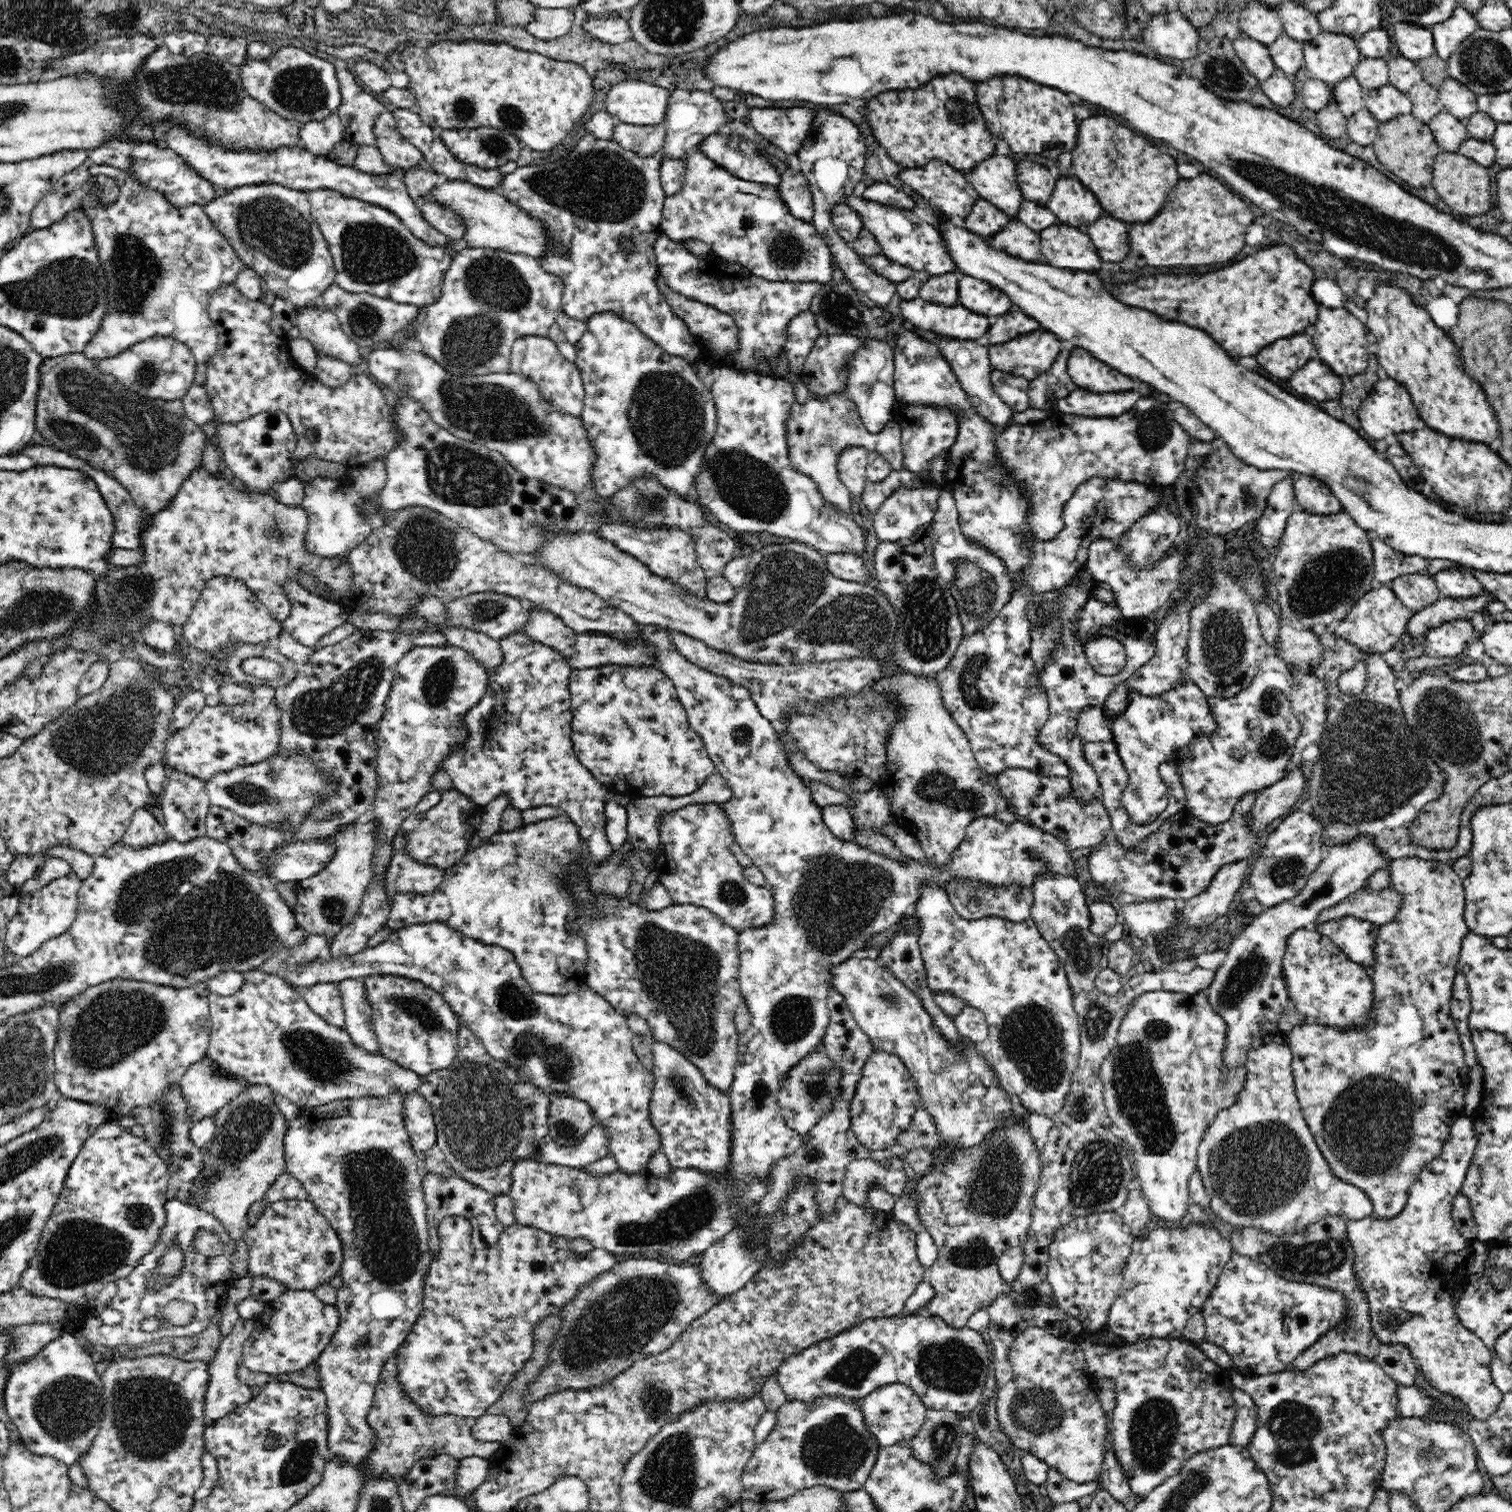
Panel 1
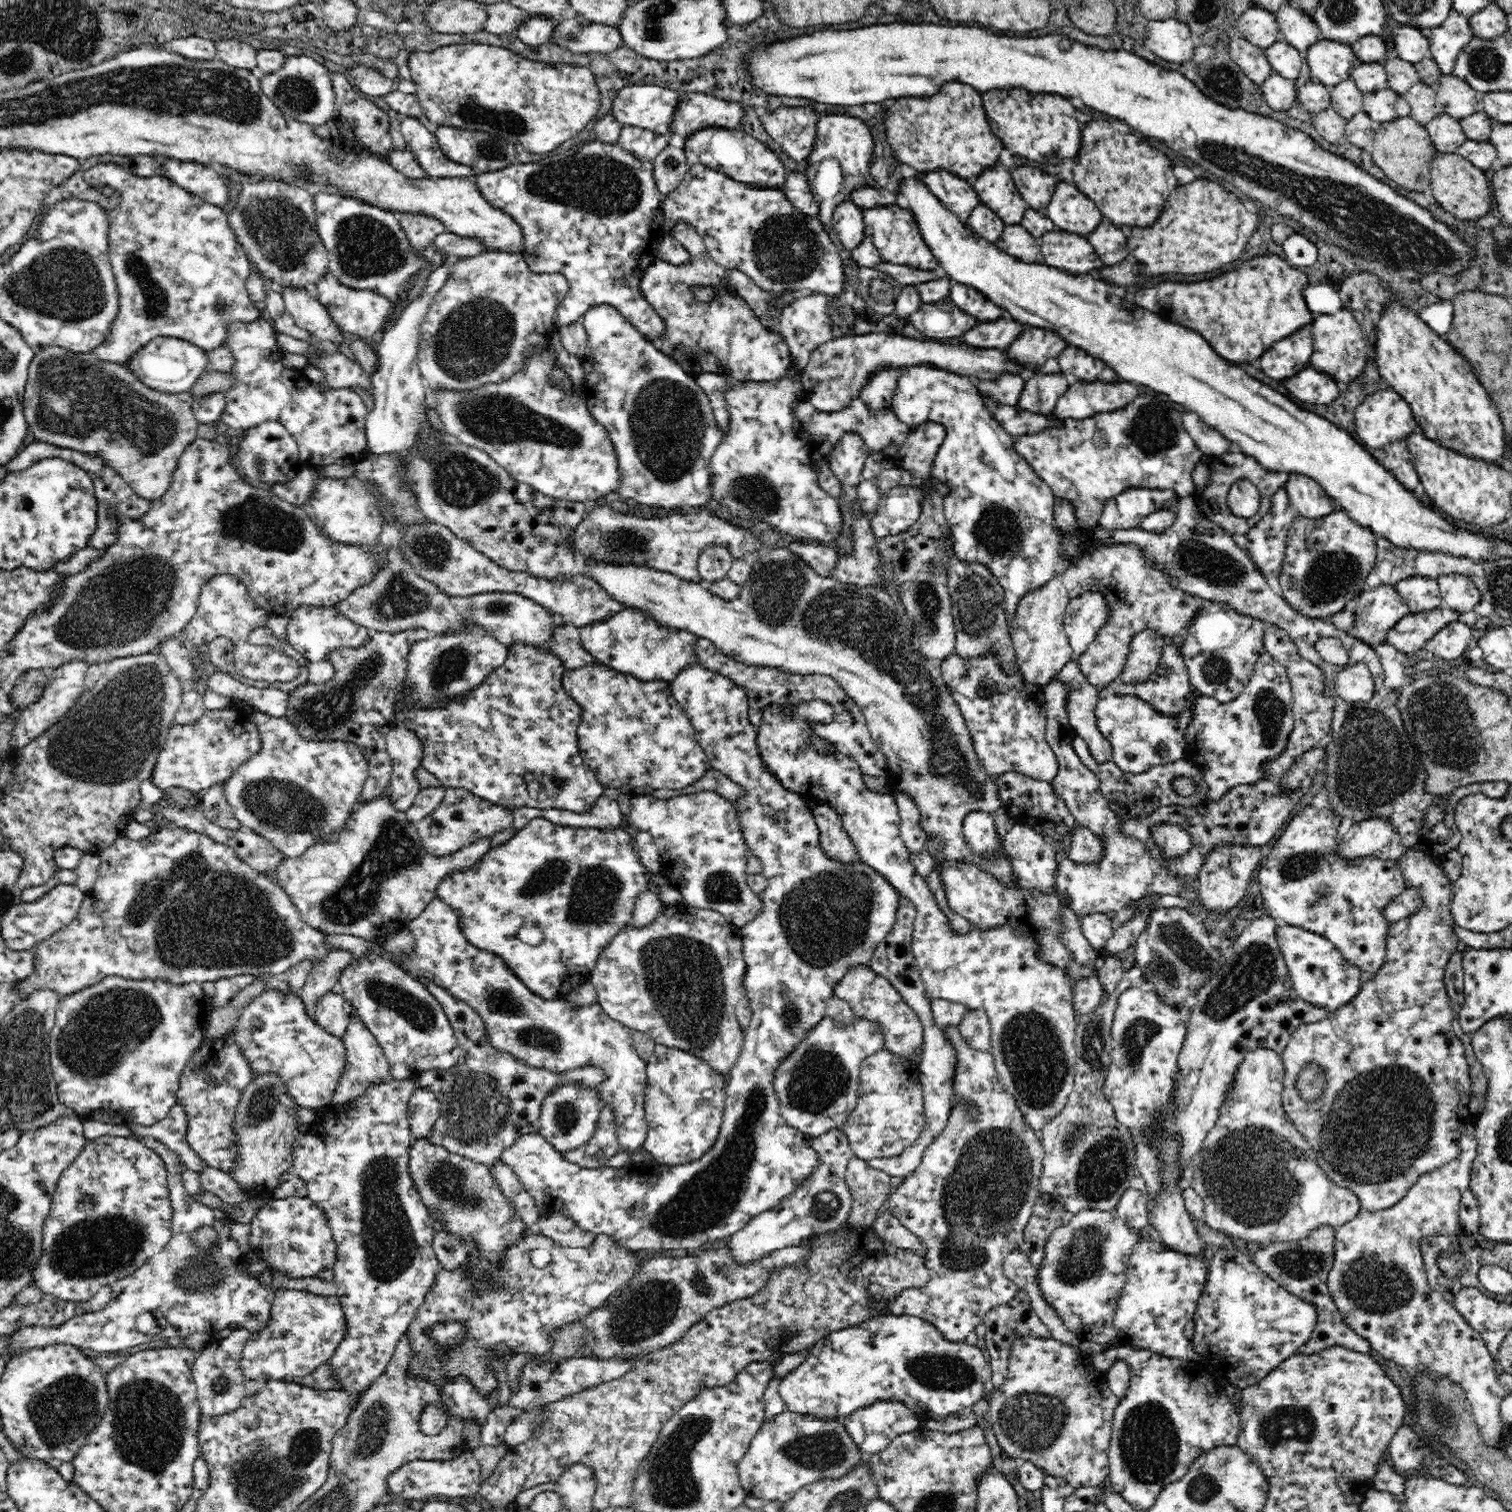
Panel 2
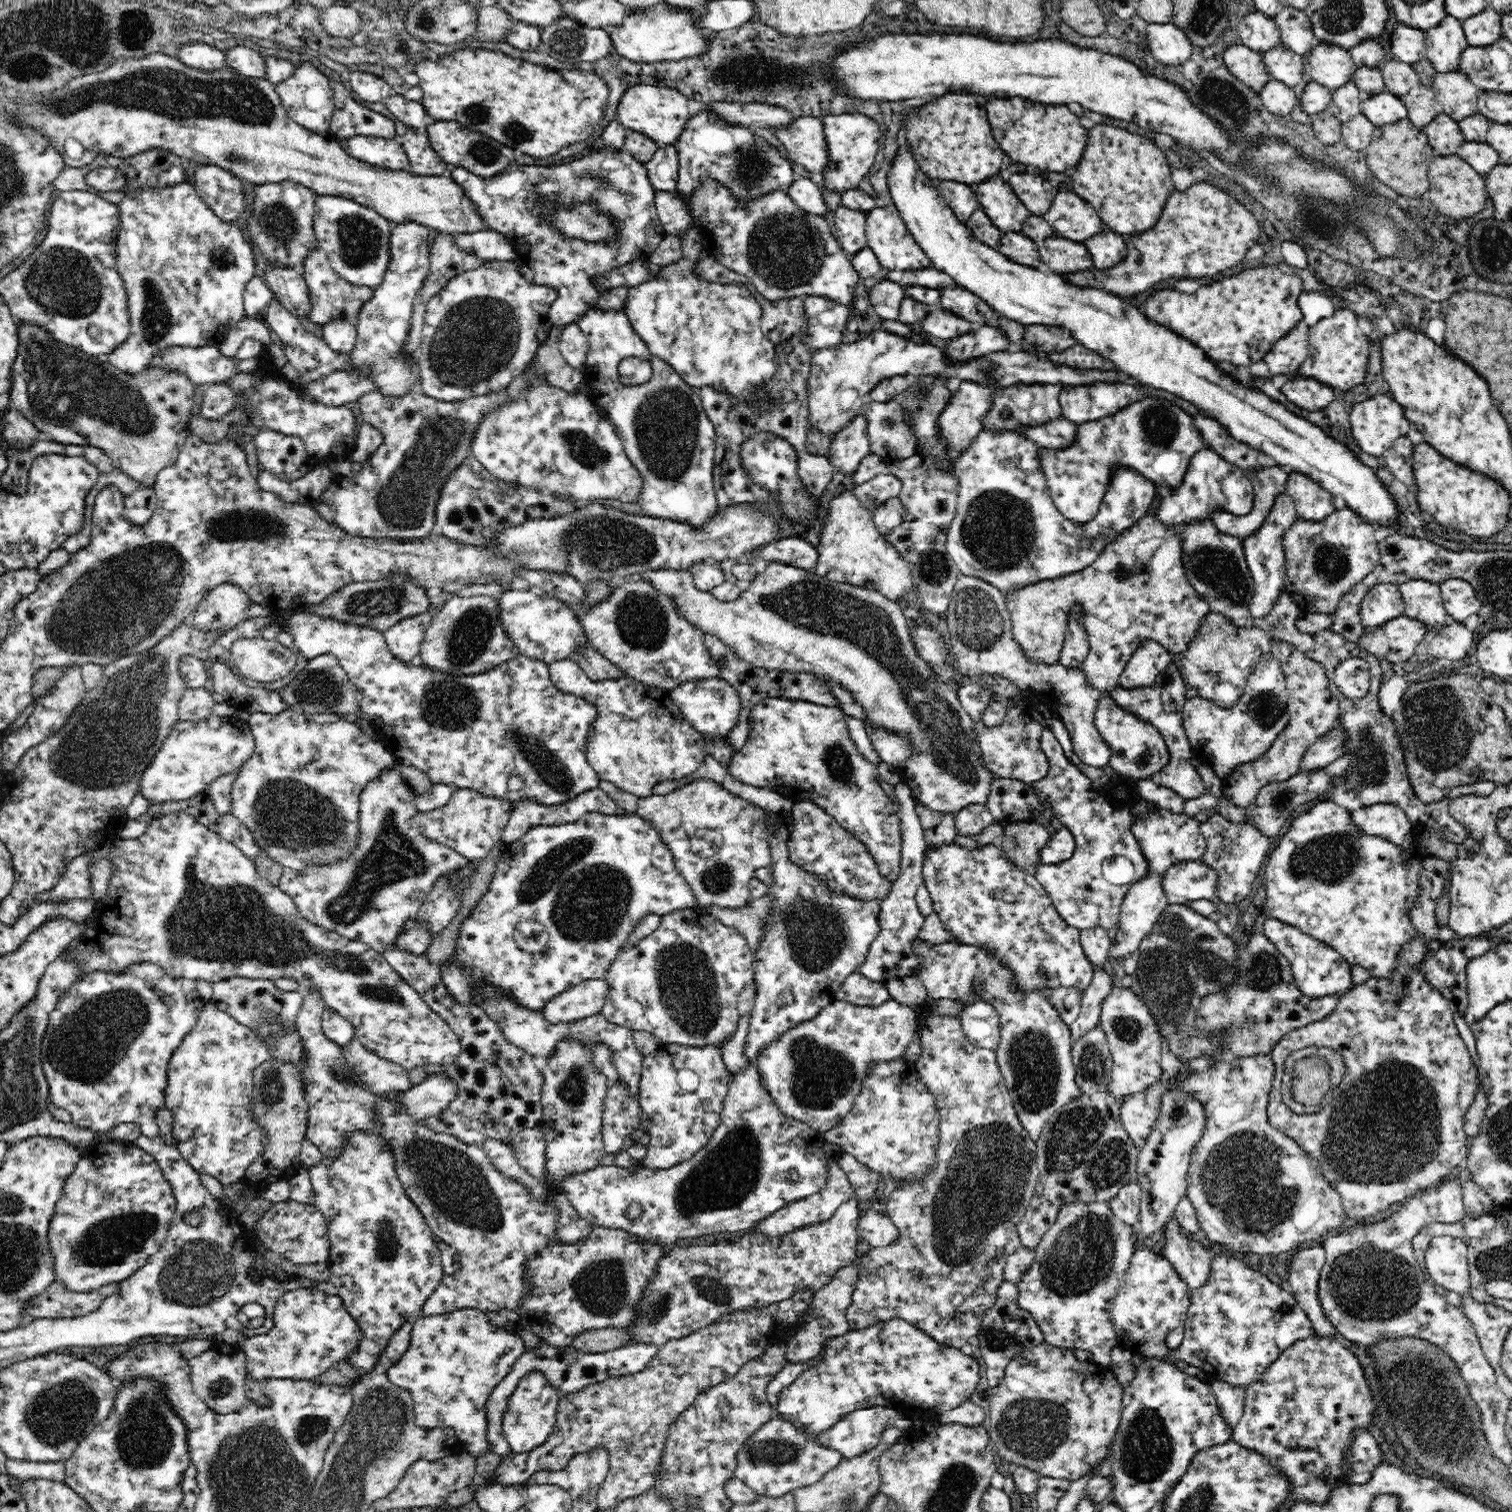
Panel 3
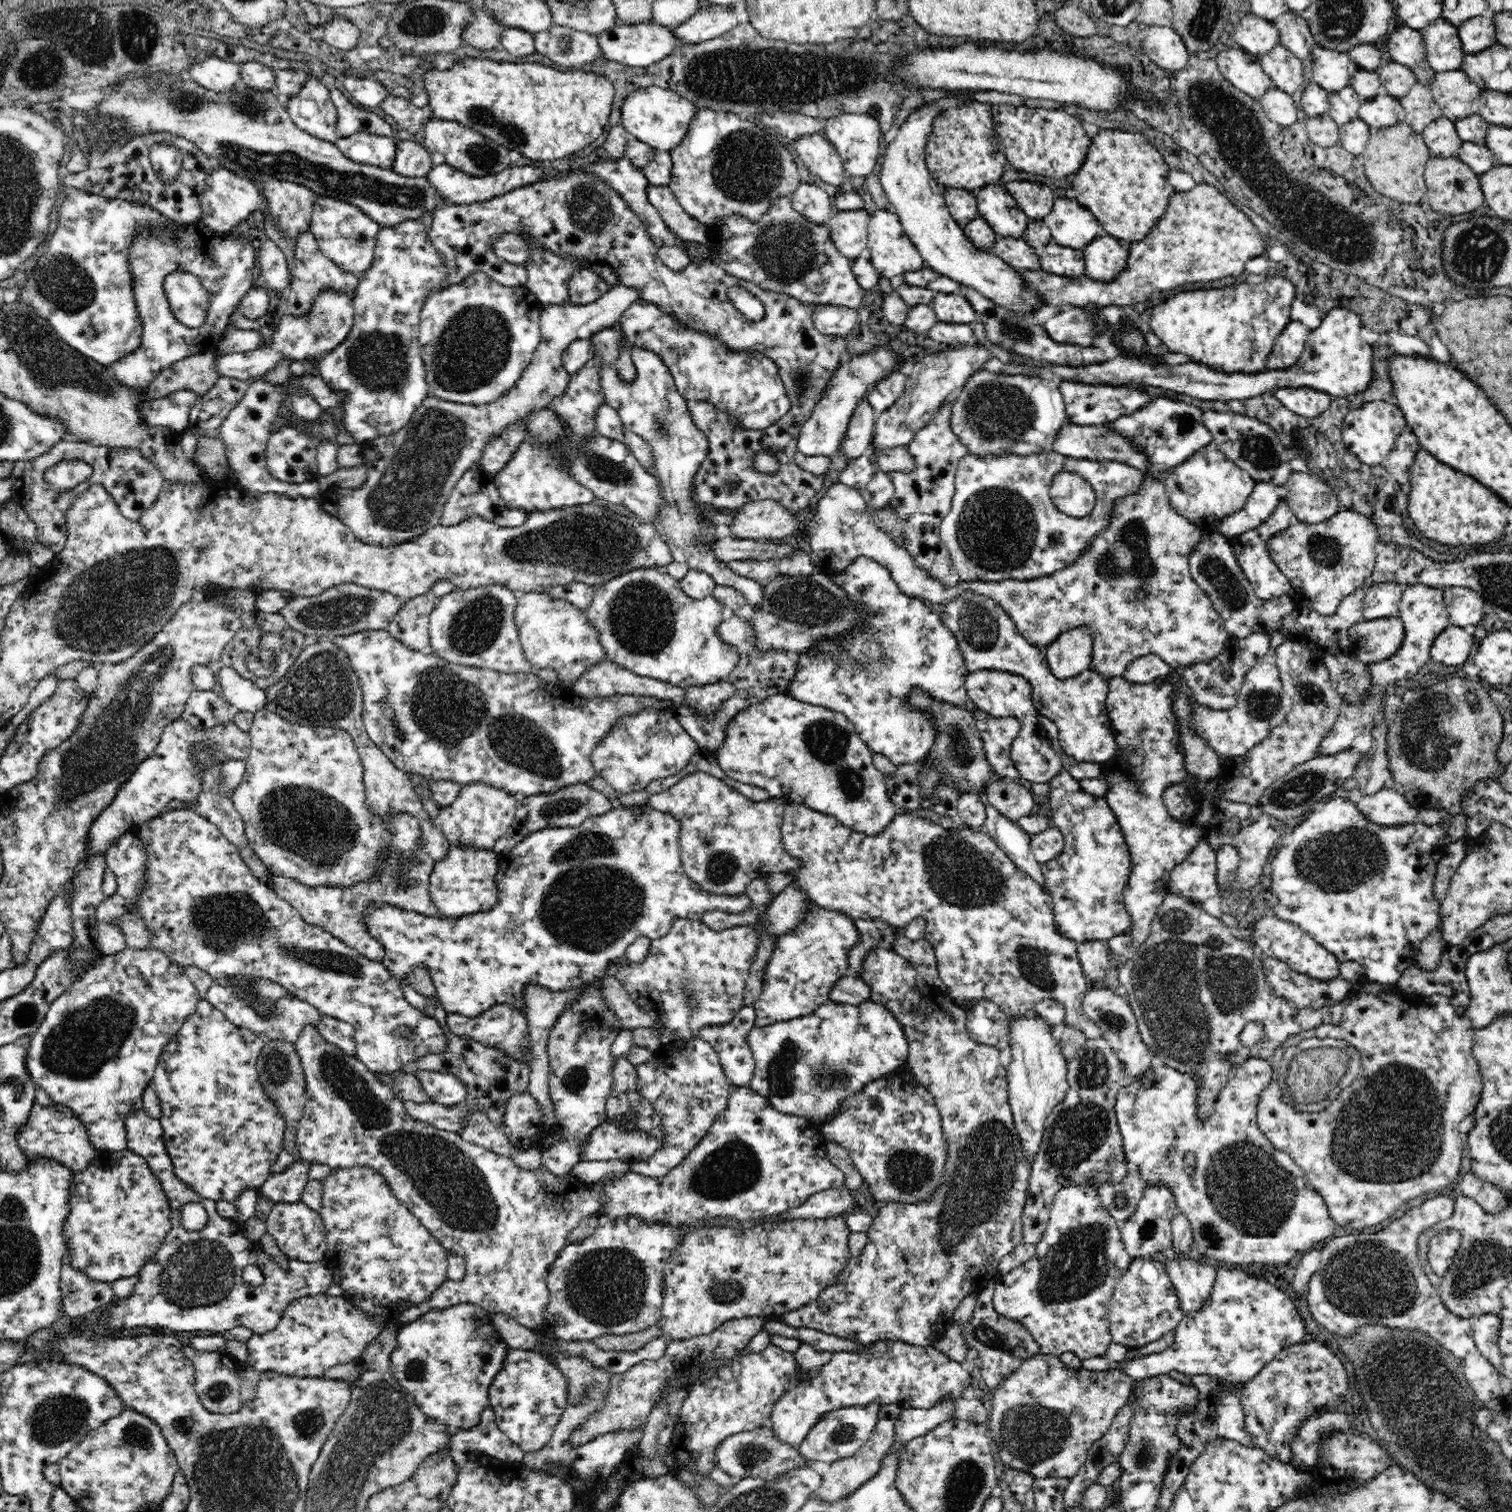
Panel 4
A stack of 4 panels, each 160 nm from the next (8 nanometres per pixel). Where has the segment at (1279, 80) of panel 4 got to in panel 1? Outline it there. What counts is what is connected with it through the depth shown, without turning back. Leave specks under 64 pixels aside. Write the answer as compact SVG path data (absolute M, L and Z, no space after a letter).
M1286 34L1280 35L1267 47L1273 58L1275 70L1280 69L1289 77L1294 76L1300 66L1304 64L1303 44L1296 42Z

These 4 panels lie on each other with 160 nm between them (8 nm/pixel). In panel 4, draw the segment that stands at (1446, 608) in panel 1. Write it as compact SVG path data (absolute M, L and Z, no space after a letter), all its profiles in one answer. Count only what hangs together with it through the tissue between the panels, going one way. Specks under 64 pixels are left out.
M1398 617L1356 622L1348 629L1348 653L1363 663L1385 661L1405 641L1405 626Z

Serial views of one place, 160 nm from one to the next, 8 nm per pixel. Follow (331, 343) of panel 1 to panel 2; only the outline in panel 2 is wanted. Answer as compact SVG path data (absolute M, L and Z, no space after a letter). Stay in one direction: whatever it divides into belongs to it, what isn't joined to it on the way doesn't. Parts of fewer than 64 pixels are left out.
M306 289L280 290L286 310L292 315L294 322L304 330L311 332L320 340L335 344L344 342L340 327L330 318L328 309Z

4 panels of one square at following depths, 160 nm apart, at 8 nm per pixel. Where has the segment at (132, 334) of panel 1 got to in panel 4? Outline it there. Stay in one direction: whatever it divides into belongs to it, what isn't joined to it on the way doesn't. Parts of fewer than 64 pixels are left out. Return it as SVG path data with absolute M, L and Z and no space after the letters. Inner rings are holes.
M200 220L178 225L180 240L176 244L169 240L168 229L164 229L156 238L152 235L148 240L140 233L130 248L129 269L143 335L139 347L118 359L110 368L121 386L128 387L132 392L145 392L158 373L175 362L194 355L216 352L218 340L231 324L230 314L237 310L242 297L253 287L252 270L256 266L256 258L250 240L242 240L237 232L212 231ZM176 269L198 276L209 294L210 308L202 326L182 325L168 307L162 280Z

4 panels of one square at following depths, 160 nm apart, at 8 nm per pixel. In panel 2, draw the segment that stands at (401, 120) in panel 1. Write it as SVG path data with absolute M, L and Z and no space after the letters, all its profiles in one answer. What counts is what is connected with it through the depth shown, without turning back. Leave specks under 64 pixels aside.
M401 117L401 134L408 144L408 150L418 162L418 165L426 172L426 175L432 178L454 178L469 177L477 175L477 172L461 163L449 160L442 152L441 146L438 144L435 134L429 132L416 118Z

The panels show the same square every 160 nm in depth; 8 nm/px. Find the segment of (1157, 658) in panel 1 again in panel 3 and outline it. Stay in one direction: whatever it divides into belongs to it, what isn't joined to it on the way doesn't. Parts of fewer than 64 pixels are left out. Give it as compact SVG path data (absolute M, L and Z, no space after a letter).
M1175 662L1168 665L1155 678L1155 683L1147 687L1125 689L1122 686L1106 692L1113 698L1117 706L1133 712L1134 716L1144 719L1150 725L1157 727L1169 749L1169 761L1152 779L1155 784L1175 790L1182 798L1195 799L1205 792L1205 784L1196 767L1191 763L1194 759L1189 738L1183 728L1183 708L1186 702L1188 686L1182 678L1179 667Z

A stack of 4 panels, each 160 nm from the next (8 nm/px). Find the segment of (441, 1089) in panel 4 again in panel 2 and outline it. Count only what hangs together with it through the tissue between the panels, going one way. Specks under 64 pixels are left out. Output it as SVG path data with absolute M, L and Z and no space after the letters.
M418 1087L409 1098L407 1114L413 1140L425 1138L442 1114L441 1102L434 1093Z

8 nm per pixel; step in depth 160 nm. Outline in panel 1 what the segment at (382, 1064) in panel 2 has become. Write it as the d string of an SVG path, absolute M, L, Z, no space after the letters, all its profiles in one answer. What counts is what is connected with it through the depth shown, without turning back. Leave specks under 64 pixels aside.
M347 978L339 986L345 1016L344 1030L353 1038L357 1047L370 1054L381 1054L372 1020L372 1007L366 1000L366 989L362 979Z

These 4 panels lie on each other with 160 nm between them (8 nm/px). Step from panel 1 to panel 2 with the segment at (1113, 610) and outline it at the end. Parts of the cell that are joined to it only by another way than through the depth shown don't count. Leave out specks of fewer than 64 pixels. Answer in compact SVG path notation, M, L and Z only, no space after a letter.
M1098 592L1084 593L1068 604L1063 616L1065 634L1069 639L1071 658L1080 660L1097 633L1109 620L1107 600Z

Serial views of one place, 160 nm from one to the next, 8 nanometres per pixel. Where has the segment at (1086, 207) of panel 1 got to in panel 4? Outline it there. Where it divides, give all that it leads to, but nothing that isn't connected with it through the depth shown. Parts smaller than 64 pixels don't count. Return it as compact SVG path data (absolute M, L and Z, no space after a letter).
M1058 197L1043 221L1050 229L1053 242L1073 250L1083 250L1096 238L1107 235L1092 212L1076 199Z

